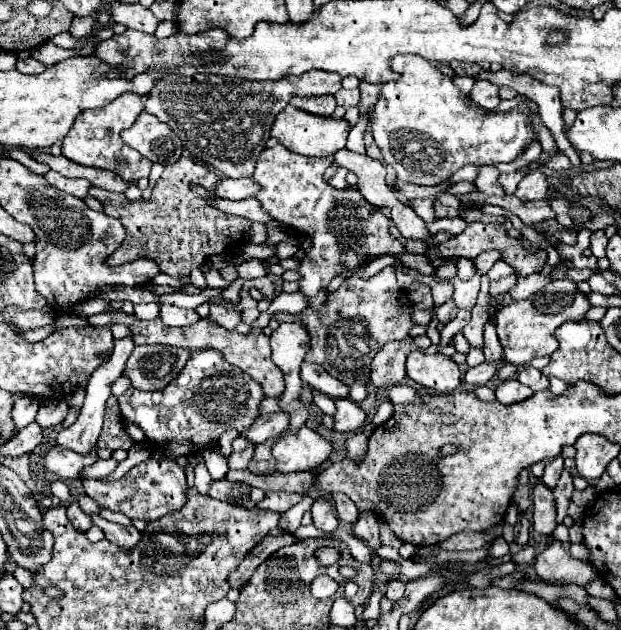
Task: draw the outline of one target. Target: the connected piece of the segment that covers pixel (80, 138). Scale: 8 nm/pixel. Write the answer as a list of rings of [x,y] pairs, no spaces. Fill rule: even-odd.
[[[121,94],[121,98],[115,98],[109,106],[101,110],[87,110],[85,114],[79,114],[77,122],[73,122],[73,130],[69,130],[69,134],[63,140],[63,156],[83,166],[111,170],[129,182],[147,178],[151,170],[151,160],[141,156],[137,150],[129,148],[121,140],[121,132],[137,120],[141,110],[143,98],[137,98],[137,94]]]

